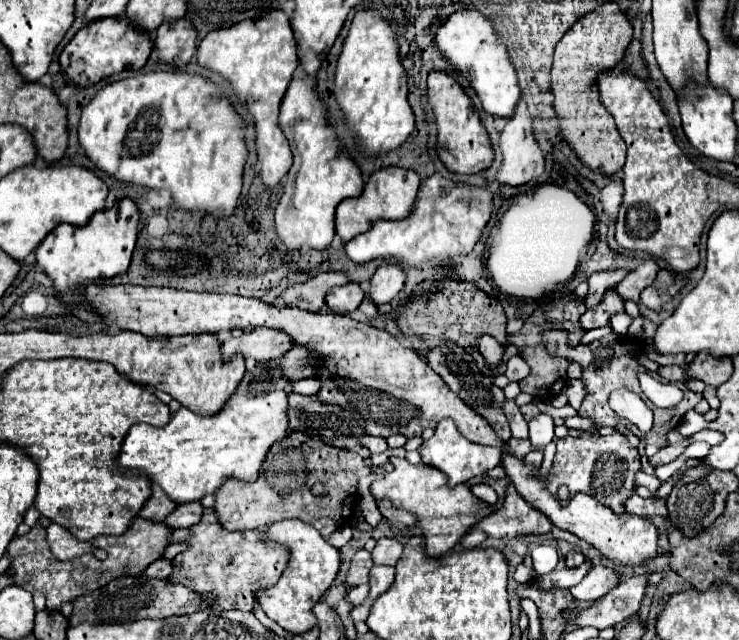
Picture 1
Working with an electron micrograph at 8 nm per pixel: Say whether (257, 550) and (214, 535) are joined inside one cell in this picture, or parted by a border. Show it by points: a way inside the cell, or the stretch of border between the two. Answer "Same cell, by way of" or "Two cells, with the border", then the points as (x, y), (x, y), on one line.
Same cell, by way of (235, 548)

